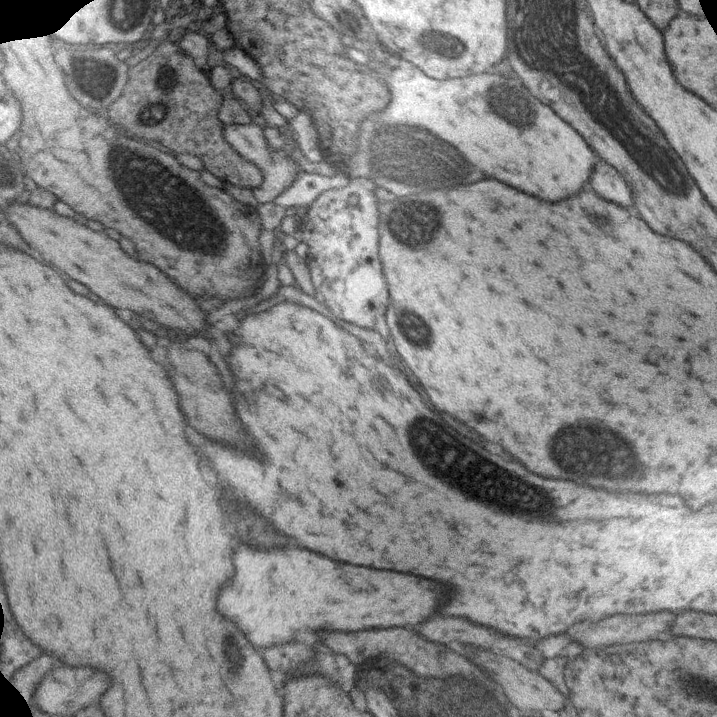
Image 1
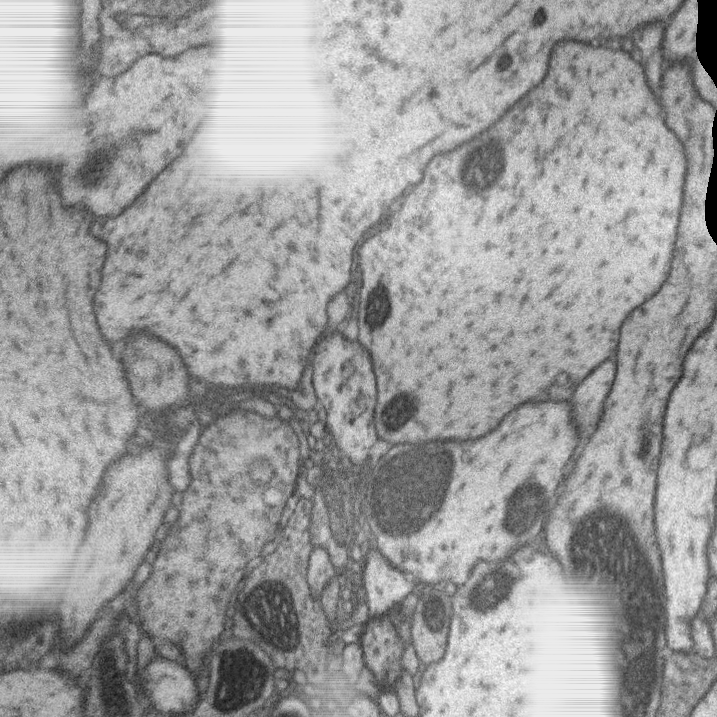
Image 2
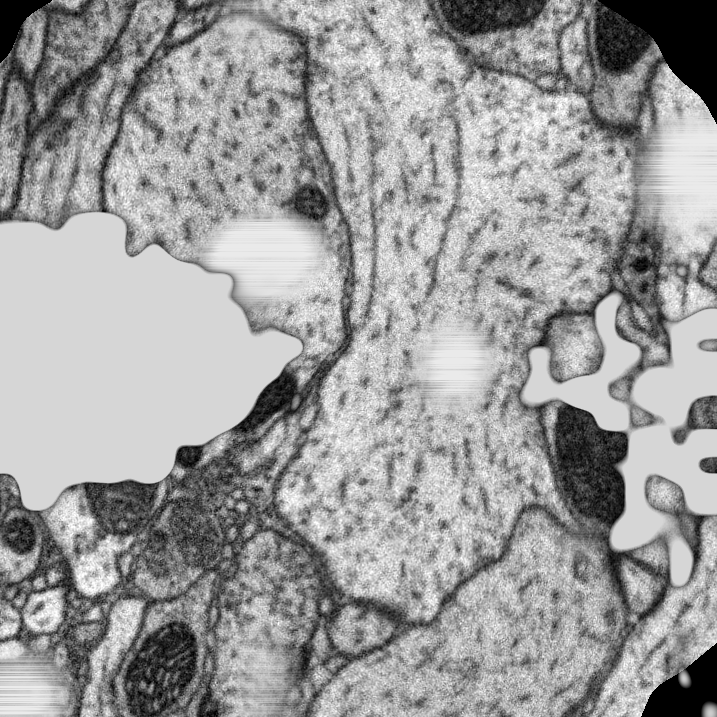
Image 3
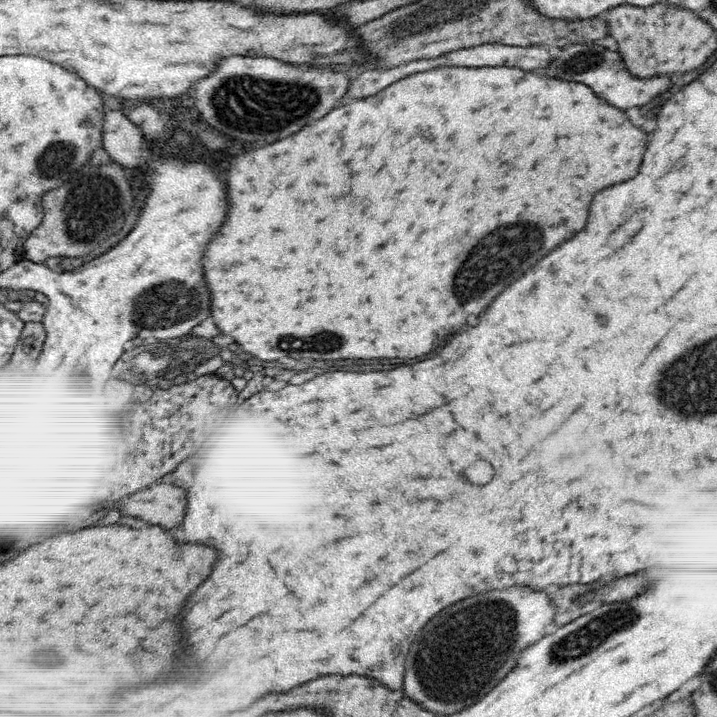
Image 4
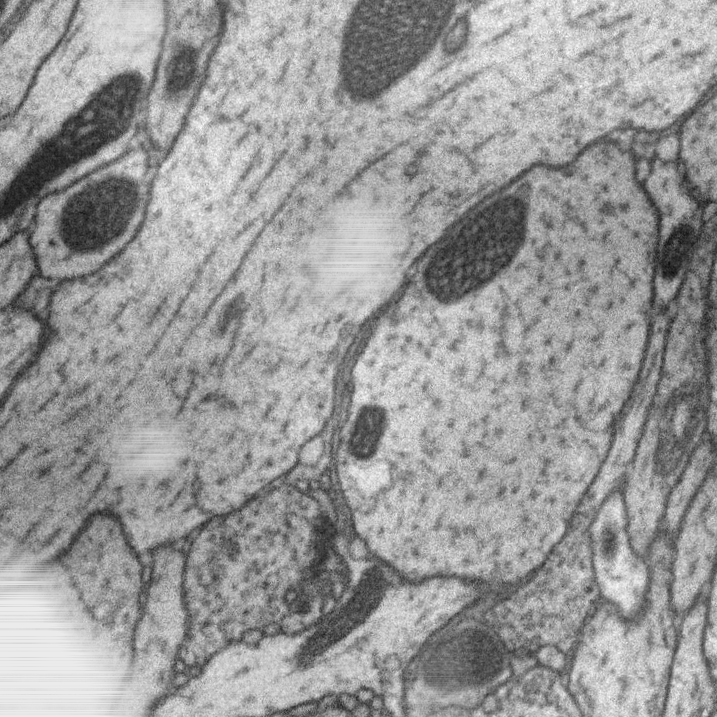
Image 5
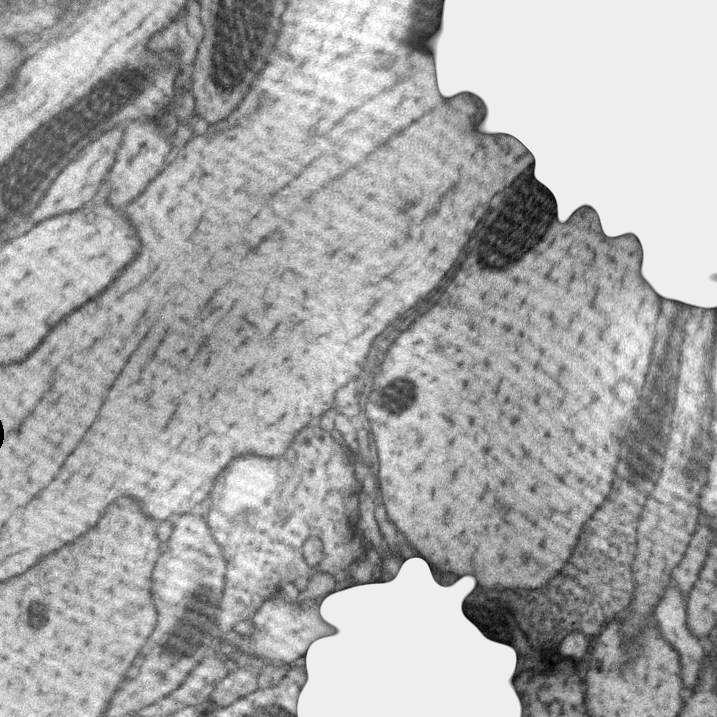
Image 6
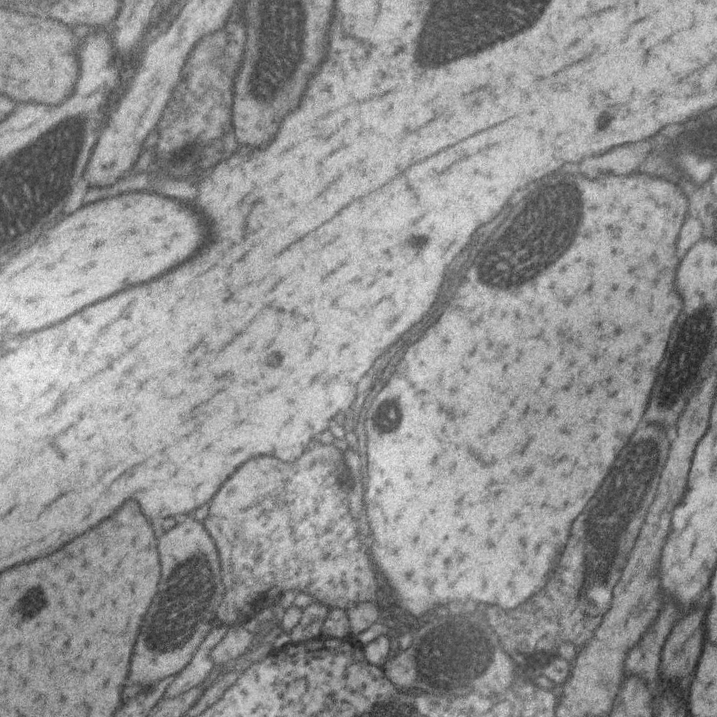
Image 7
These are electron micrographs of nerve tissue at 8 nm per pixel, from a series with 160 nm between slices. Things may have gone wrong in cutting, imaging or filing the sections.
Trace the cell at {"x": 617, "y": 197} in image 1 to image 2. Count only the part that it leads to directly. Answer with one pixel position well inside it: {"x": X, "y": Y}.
{"x": 587, "y": 397}

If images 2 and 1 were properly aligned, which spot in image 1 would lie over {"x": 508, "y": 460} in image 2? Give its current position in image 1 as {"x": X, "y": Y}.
{"x": 499, "y": 131}

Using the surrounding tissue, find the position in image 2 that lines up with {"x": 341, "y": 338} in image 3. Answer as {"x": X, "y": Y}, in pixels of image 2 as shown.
{"x": 368, "y": 250}

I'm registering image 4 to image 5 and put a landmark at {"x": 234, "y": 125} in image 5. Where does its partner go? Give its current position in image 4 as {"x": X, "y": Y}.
{"x": 578, "y": 525}

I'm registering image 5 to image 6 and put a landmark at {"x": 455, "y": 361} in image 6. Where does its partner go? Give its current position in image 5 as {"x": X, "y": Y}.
{"x": 409, "y": 401}

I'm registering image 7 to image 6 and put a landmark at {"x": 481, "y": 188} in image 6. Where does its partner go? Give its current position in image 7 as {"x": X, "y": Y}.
{"x": 477, "y": 204}

